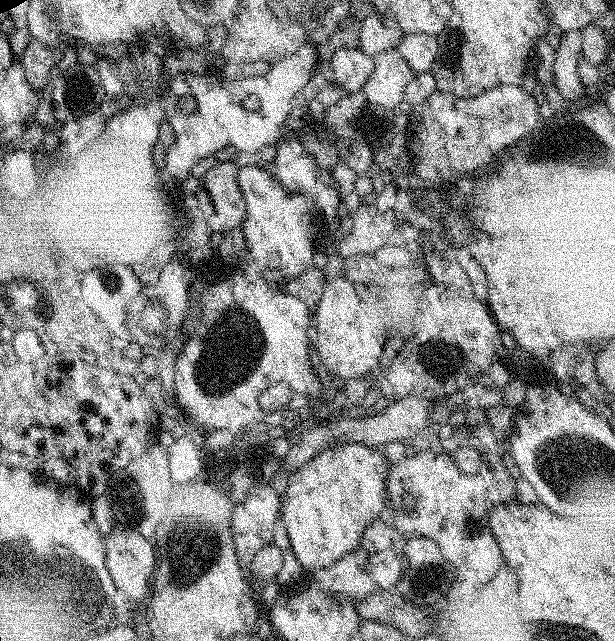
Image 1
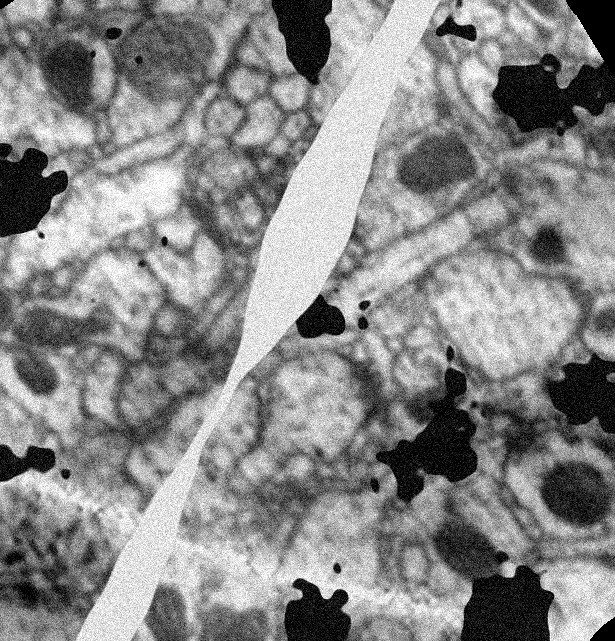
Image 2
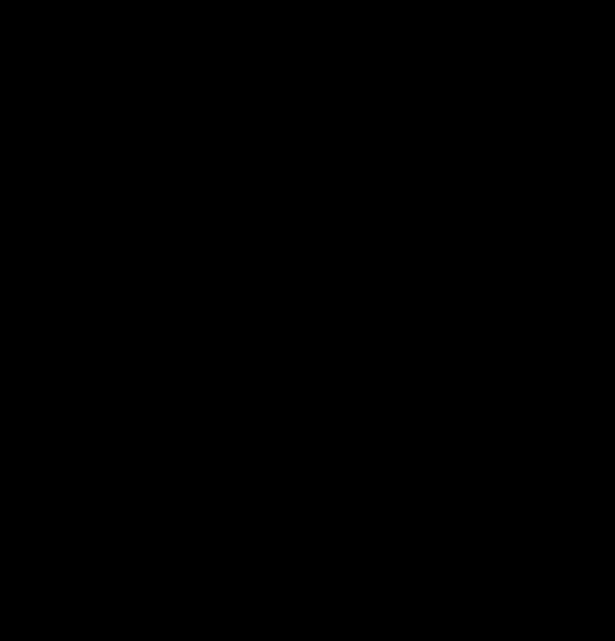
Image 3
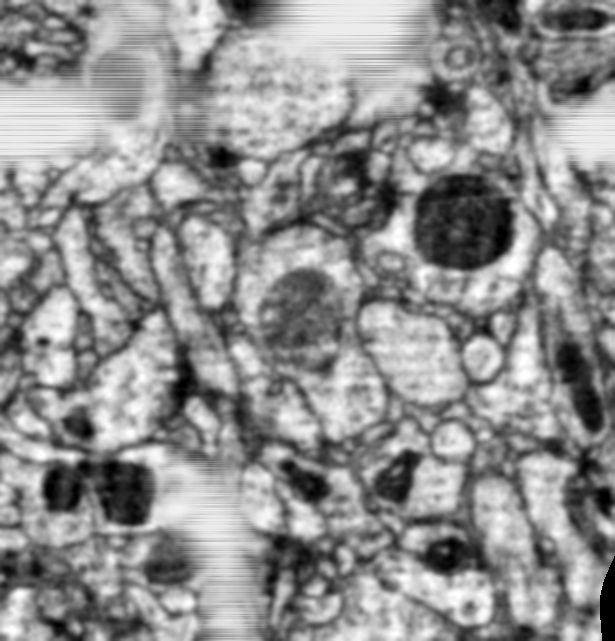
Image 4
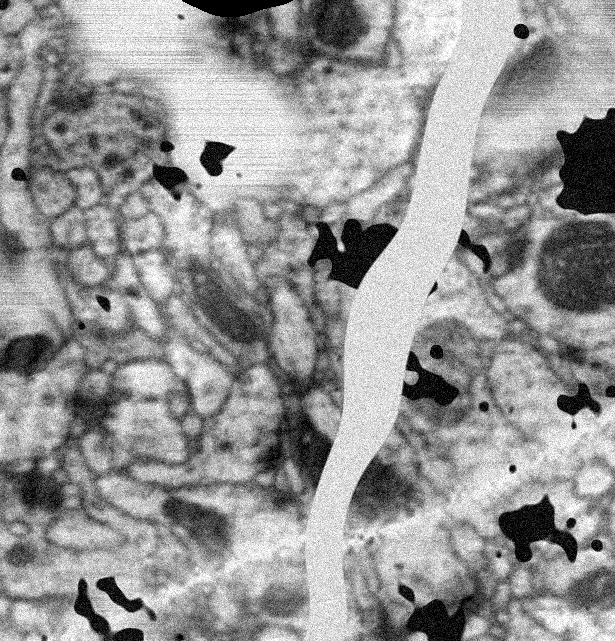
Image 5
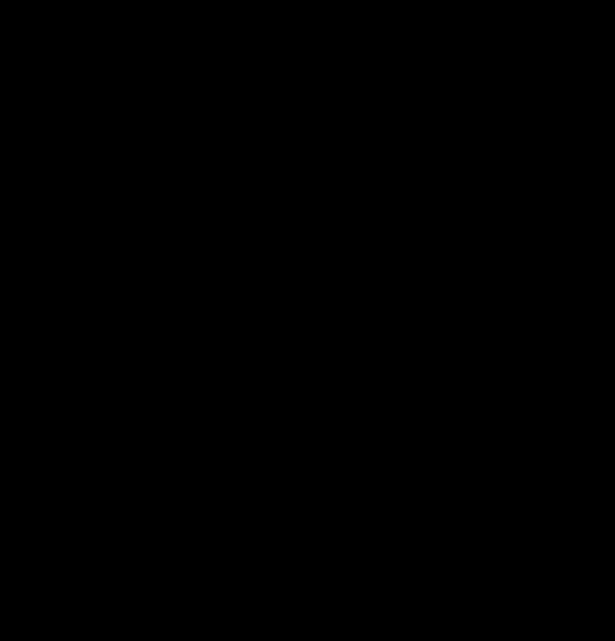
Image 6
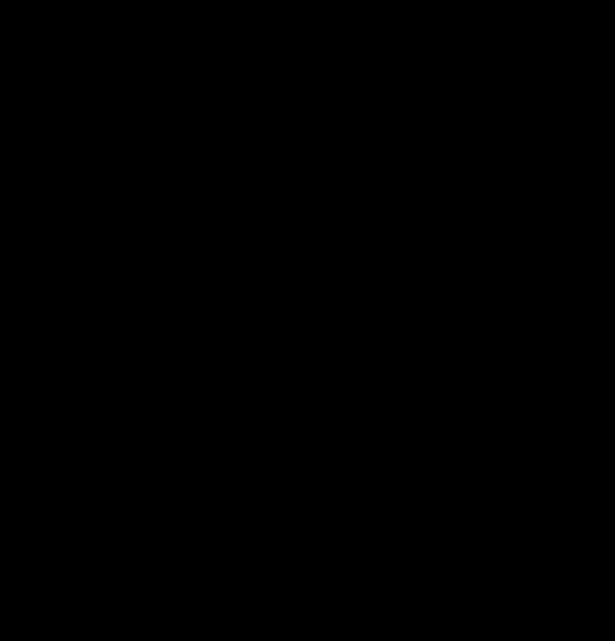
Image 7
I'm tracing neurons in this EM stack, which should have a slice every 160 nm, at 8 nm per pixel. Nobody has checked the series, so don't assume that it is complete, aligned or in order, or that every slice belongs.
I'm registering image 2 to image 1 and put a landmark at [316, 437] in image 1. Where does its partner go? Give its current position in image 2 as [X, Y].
[299, 508]

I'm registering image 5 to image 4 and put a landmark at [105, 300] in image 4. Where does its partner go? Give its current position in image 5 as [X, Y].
[202, 352]

